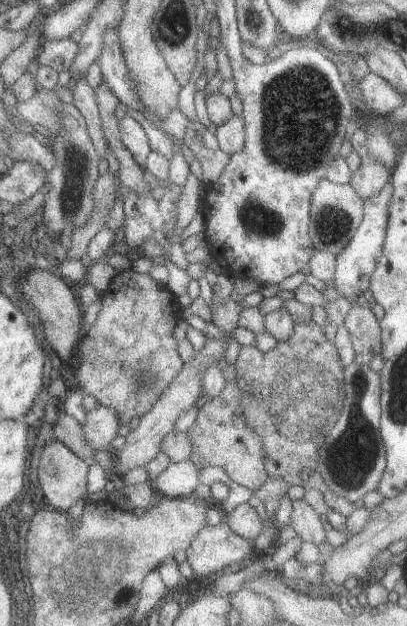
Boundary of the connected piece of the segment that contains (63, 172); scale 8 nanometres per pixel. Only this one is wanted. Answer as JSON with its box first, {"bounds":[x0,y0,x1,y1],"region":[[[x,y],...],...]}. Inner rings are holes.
{"bounds":[40,102,100,233],"region":[[[59,102],[54,123],[60,126],[56,134],[49,135],[43,132],[43,136],[49,141],[48,148],[54,159],[54,167],[44,173],[47,193],[40,207],[41,221],[47,233],[61,233],[65,229],[71,232],[75,227],[81,227],[87,221],[93,209],[91,189],[97,179],[97,164],[100,159],[89,139],[83,116],[73,104]]]}

